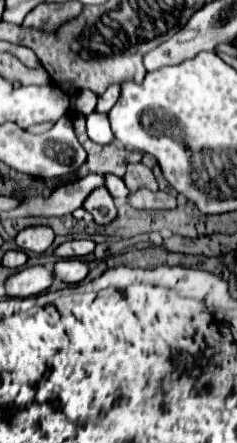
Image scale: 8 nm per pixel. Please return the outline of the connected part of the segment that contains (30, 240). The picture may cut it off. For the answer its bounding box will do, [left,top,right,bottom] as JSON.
[16,227,54,253]

